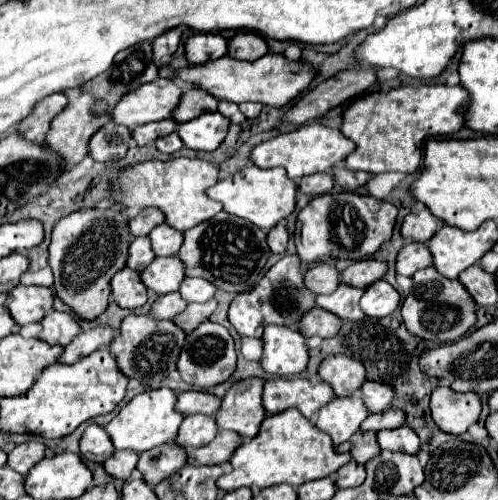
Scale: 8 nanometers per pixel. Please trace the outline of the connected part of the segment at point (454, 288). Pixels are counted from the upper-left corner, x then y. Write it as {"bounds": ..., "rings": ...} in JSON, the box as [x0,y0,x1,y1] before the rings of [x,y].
{"bounds":[402,266,476,342],"rings":[[[430,266],[416,272],[412,282],[412,292],[402,302],[402,320],[410,334],[416,334],[422,340],[456,342],[476,324],[476,304],[468,296],[466,288],[460,286],[460,280],[448,280],[442,274],[436,274],[436,270]]]}

